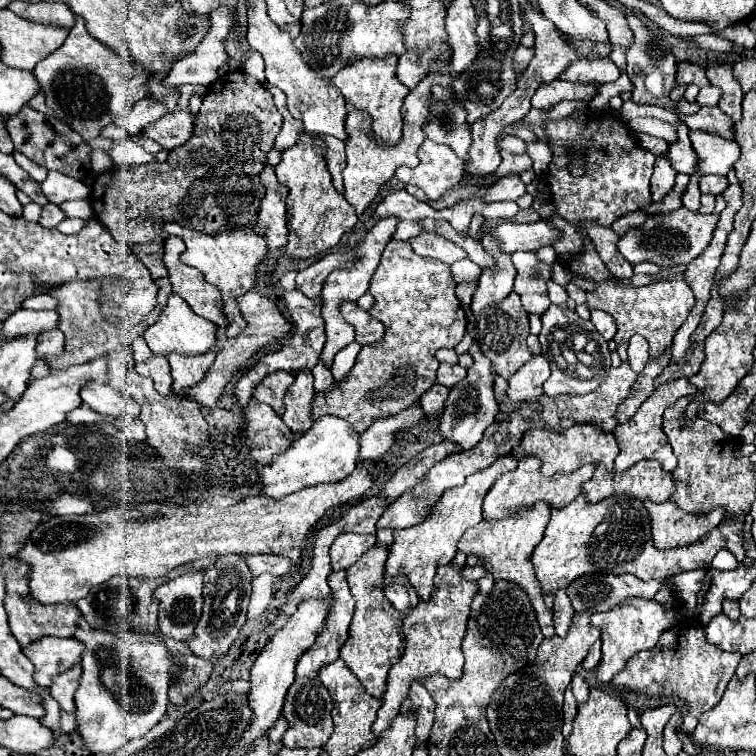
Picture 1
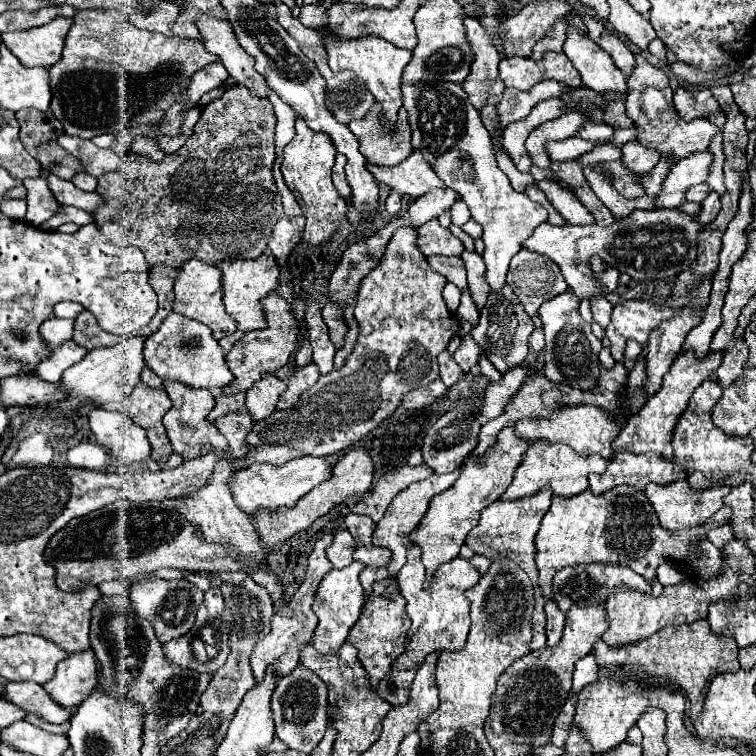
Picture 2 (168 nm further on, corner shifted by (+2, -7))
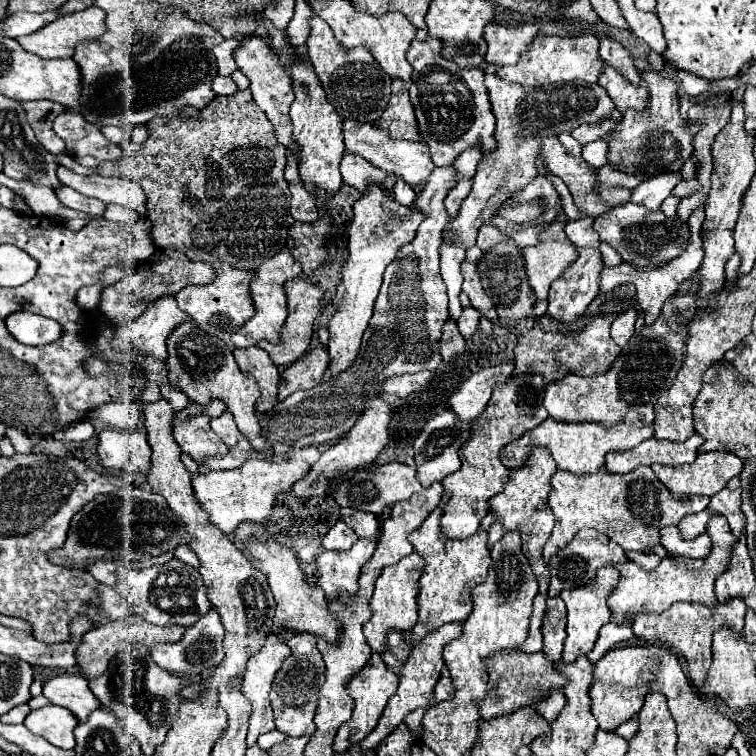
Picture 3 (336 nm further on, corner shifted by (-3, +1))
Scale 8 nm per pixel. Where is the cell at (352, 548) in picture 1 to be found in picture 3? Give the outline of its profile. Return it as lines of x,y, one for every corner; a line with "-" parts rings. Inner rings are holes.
338,521
322,539
324,549
332,549
332,551
348,551
354,543
358,541
358,535
354,535
354,529
348,527
346,523

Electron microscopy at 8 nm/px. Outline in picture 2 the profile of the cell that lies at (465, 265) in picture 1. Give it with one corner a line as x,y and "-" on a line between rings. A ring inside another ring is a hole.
463,291
463,297
461,297
461,307
457,309
457,315
461,315
461,317
463,317
465,321
469,321
471,325
475,325
475,323
477,323
479,313
477,313
477,309
475,309
475,303
473,303
473,299
471,299
469,291

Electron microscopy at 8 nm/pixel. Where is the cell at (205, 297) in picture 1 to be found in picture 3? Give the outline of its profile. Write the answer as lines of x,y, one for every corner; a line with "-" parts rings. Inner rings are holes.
214,263
216,277
208,285
186,285
178,295
178,307
192,317
204,331
210,335
218,335
222,341
230,343
230,335
254,313
254,305
250,303
248,295
248,281
250,273
244,269
234,269
228,263

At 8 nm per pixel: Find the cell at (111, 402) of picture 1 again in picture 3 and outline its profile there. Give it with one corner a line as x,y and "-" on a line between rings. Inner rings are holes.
104,429
98,435
98,455
108,471
142,473
150,469
150,445
144,431

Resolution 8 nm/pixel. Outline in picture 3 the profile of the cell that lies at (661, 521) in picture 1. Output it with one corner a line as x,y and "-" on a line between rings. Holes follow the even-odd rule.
702,453
696,457
692,465
682,465
682,467
666,467
666,465
654,465
652,471
660,479
660,483
672,493
676,501
682,501
684,497
694,497
694,495
716,495
726,487
726,483
732,477
738,477
742,473
742,461
736,455
728,453

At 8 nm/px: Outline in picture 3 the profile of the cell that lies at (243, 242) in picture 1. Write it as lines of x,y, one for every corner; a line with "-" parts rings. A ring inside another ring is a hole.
280,251
276,253
274,257
266,259
254,273
252,273
252,279
250,279
250,297
254,301
254,309
256,313
244,323
238,327
238,331
232,335
232,343
234,347
242,349
242,347
252,347
258,343
258,339
266,339
266,341
272,341
272,343
278,343
280,339
280,327
288,315
286,311
286,295
282,291
284,283
288,279
294,279
302,273
302,267
298,267
298,263
294,263
292,255
288,251

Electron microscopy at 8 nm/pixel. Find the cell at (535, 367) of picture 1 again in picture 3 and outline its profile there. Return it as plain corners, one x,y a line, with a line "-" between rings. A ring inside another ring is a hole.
500,363
488,369
482,369
468,377
458,391
448,399
450,409
458,415
462,421
472,421
478,415
482,415
488,407
490,395
496,385
502,385
508,381
508,377
514,373
514,363

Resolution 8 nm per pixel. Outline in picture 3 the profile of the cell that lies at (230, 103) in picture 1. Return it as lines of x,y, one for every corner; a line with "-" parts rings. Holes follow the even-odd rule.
238,89
234,95
220,95
214,97
196,119
166,119
166,117
154,117
148,123
148,139
144,143
132,143
126,141
122,145
122,157
114,163
102,163
98,165
98,173
102,177
126,177
134,183
138,183
144,193
146,193
146,217
152,221
150,227
150,237
154,241
154,245
158,249
176,249
182,251
188,259
192,261
204,261
204,263
212,263
212,261
224,261
230,263
232,267
238,269
246,269
246,271
254,271
254,267
258,267
264,259
274,257
278,251
284,249
286,245
286,231
288,227
294,223
294,217
290,215
290,191
288,191
288,183
284,179
284,165
286,165
286,147
282,143
278,143
276,135
274,135
274,127
272,123
266,119
264,111
254,103
250,89

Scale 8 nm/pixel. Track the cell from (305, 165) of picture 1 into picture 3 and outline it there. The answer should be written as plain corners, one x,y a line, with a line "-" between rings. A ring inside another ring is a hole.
298,63
298,67
292,69
292,81
294,81
294,103
290,107
290,119
294,123
294,145
298,145
298,171
304,187
310,193
316,193
318,189
324,191
328,197
336,195
342,187
342,175
338,171
340,159
344,155
344,137
342,137
342,119
334,111
334,107
326,101
326,95
322,91
322,85
318,83
318,77
312,71
312,65

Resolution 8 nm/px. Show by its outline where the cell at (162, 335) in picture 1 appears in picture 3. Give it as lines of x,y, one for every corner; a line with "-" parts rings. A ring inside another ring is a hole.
188,317
170,333
170,337
166,339
166,349
168,349
168,361
166,361
168,381
180,387
180,391
184,391
196,403
208,403
214,397
224,399
228,411
234,415
238,429
242,431
242,435
250,439
252,447
268,451
268,443
260,437
260,425
254,415
254,403
260,395
258,385
250,375
240,371
230,347
226,347
222,339
202,331
198,323
194,323
194,319

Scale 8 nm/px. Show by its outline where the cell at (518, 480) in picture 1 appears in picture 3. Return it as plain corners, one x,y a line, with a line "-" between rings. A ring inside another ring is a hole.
546,419
542,425
526,433
522,439
508,443
502,449
502,463
508,469
520,469
526,465
528,457
536,447
544,447
552,453
558,469
568,471
572,475
592,475
604,465
606,453
612,451
628,451
640,445
642,441
650,439
654,435
652,425
646,427
614,427
614,431
606,431
604,427
592,425
592,423
554,423
552,419

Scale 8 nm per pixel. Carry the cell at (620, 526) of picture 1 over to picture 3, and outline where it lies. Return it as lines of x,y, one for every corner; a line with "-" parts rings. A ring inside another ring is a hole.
638,467
632,473
626,475
614,475
608,473
606,469
594,473
594,475
566,475
564,471
556,471
556,475
552,475
552,493
548,497
550,509
556,517
556,525
552,529
550,539
544,545
544,561
546,565
550,563
550,559
564,549
574,535
582,529
596,529
600,533
604,533
608,539
614,539
614,543
618,543
624,551
648,551
656,545
660,545
660,529
668,527
668,525
678,525
688,513
698,513
704,511
710,503
710,497
694,497
694,499
684,499
684,503
678,503
668,491
666,487
662,487
662,483
658,481
658,477
654,475
654,471
650,467

